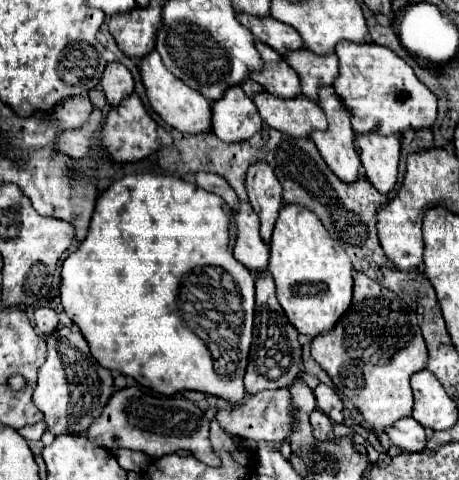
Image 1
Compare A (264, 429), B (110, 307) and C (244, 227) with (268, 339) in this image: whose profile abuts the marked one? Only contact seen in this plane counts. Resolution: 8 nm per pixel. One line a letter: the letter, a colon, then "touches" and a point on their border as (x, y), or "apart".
A: touches (266, 389)
B: touches (248, 355)
C: touches (259, 270)

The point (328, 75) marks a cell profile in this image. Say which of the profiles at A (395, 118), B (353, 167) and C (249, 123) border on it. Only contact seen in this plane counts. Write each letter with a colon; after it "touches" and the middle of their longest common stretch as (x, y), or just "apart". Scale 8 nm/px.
A: touches (338, 69)
B: touches (320, 89)
C: apart

